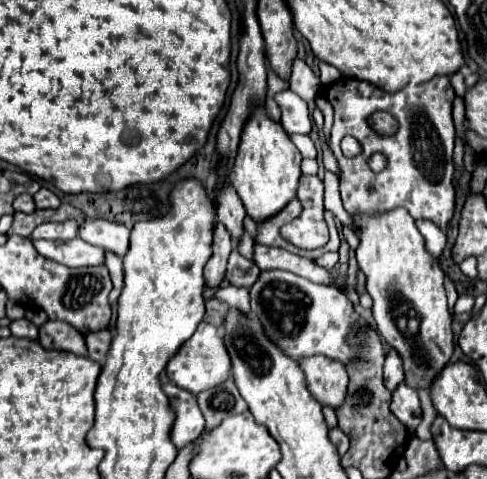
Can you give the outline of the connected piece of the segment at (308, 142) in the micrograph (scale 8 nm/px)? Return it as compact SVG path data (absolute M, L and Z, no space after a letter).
M290 135L290 139L294 141L294 145L302 153L302 157L316 159L316 147L314 147L314 143L312 143L312 139L308 135Z

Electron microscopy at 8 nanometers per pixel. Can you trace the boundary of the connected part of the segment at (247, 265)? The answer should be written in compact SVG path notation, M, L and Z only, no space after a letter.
M236 249L230 253L226 279L232 285L236 285L236 287L252 287L254 281L258 279L258 275L260 275L260 269L252 261L242 257Z

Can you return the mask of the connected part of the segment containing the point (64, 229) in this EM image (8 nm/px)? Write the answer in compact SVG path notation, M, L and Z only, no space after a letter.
M68 219L64 223L42 223L34 233L32 239L74 239L78 233L78 223Z

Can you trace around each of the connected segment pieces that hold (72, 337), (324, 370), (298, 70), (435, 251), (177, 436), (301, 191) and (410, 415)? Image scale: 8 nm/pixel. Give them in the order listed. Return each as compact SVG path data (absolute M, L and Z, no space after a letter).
M48 321L40 327L40 339L42 347L46 349L58 349L58 351L70 351L80 357L88 357L84 335L62 321Z
M324 355L302 357L300 367L306 373L308 387L314 391L314 397L322 405L330 405L332 409L342 403L348 387L348 373L344 365L336 359L328 359Z
M294 59L292 61L292 73L290 73L290 89L294 93L298 93L304 101L308 99L316 99L318 91L320 91L320 79L312 73L312 69L302 61L302 59Z
M418 219L418 221L416 221L416 227L418 227L418 231L424 235L424 239L426 239L426 249L428 249L434 257L440 257L444 245L446 245L446 235L444 235L444 231L440 231L440 227L436 227L436 225L434 225L432 221L428 221L428 219Z
M172 382L163 383L162 389L170 397L170 403L176 411L176 423L172 427L172 439L174 439L174 445L178 449L182 449L184 445L192 443L196 439L196 435L202 433L202 429L204 429L202 413L198 409L196 395L180 389Z
M302 175L296 199L302 203L300 215L280 229L284 241L300 249L318 249L328 243L328 227L324 221L324 185L316 175Z
M400 383L392 393L392 405L390 411L398 417L398 421L408 429L408 433L414 433L416 427L422 421L422 407L416 391L408 387L406 383Z

